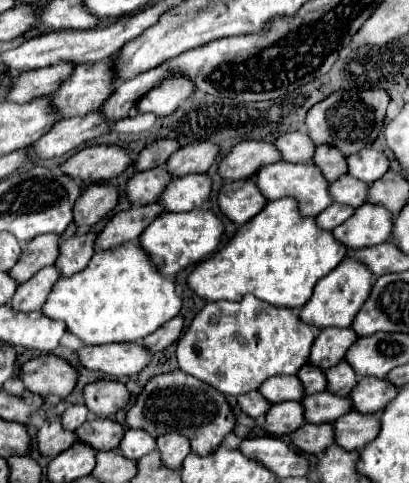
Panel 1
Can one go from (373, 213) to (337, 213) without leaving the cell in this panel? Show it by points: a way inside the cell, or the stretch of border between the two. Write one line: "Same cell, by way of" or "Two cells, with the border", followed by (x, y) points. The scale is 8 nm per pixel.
Two cells, with the border (332, 231), (337, 226), (348, 221), (356, 209)

